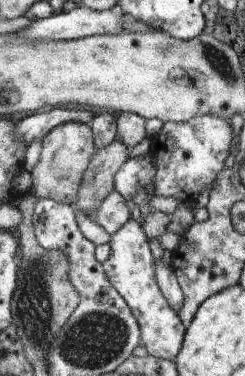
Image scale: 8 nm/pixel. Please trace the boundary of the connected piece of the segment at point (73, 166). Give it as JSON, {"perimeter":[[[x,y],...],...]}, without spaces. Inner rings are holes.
{"perimeter":[[[65,123],[56,126],[47,136],[42,138],[41,158],[31,170],[30,192],[35,194],[37,201],[53,199],[74,206],[83,186],[84,174],[93,156],[99,149],[96,145],[96,133],[90,124]]]}

